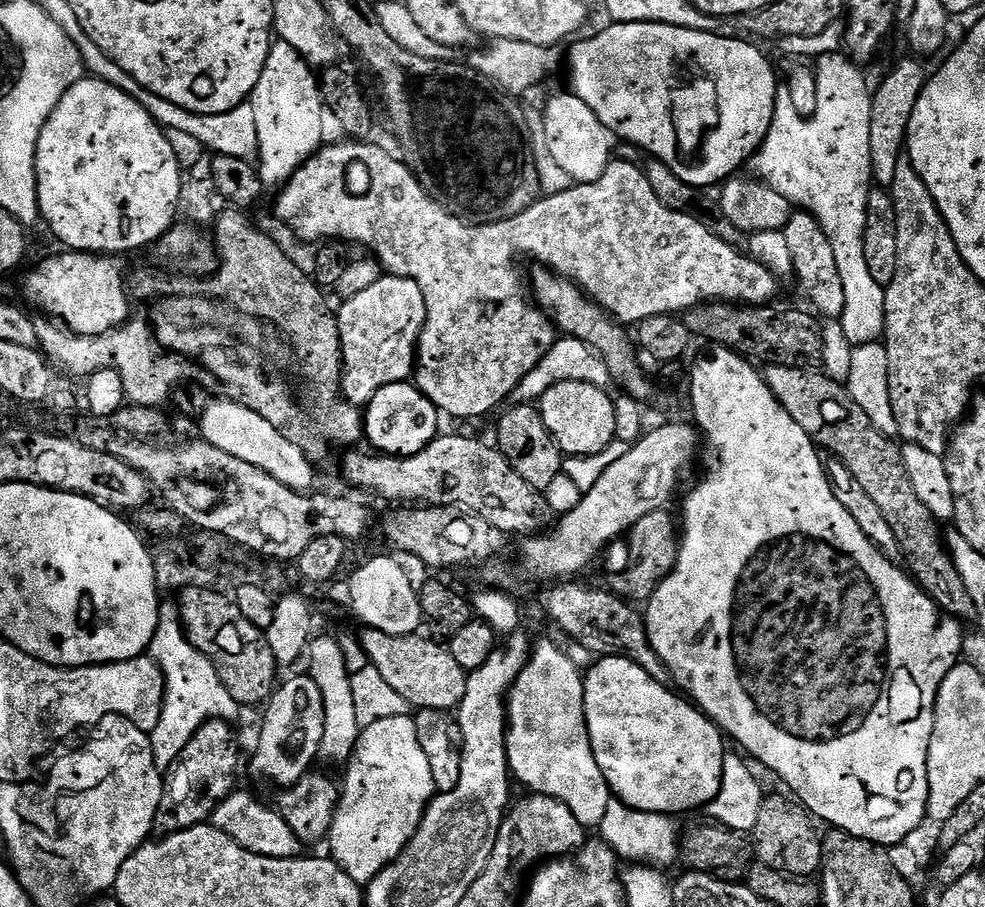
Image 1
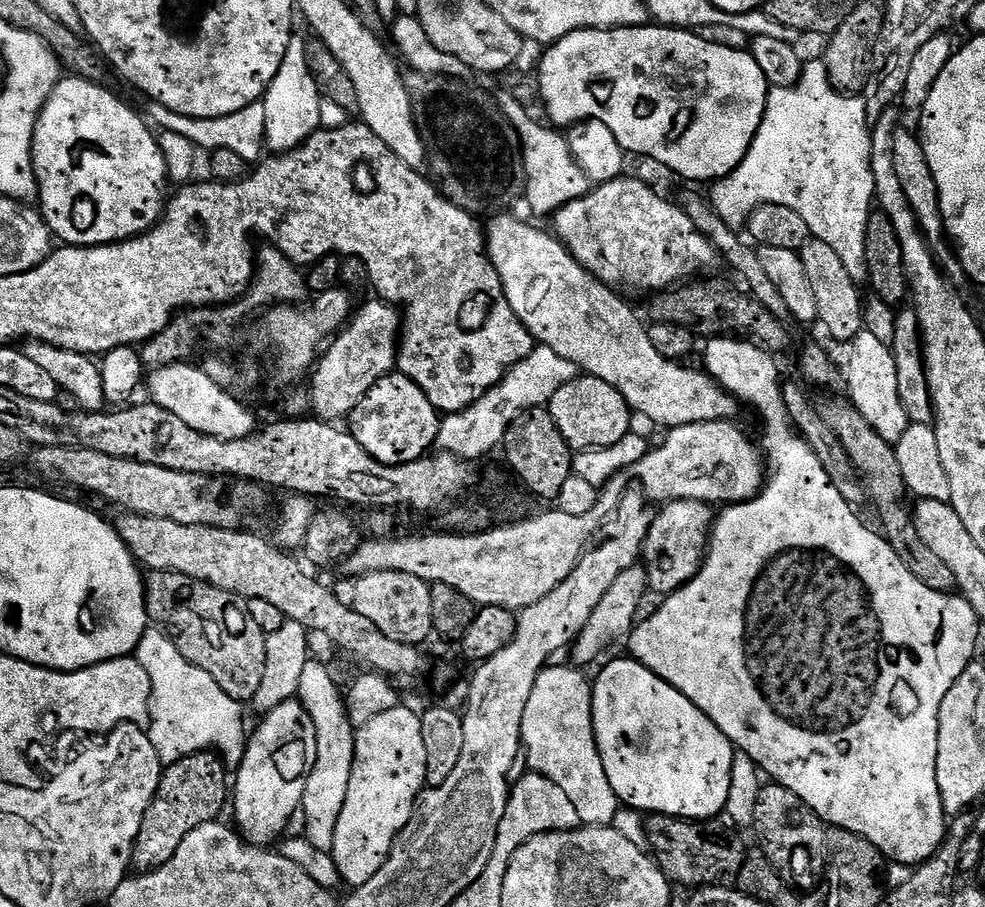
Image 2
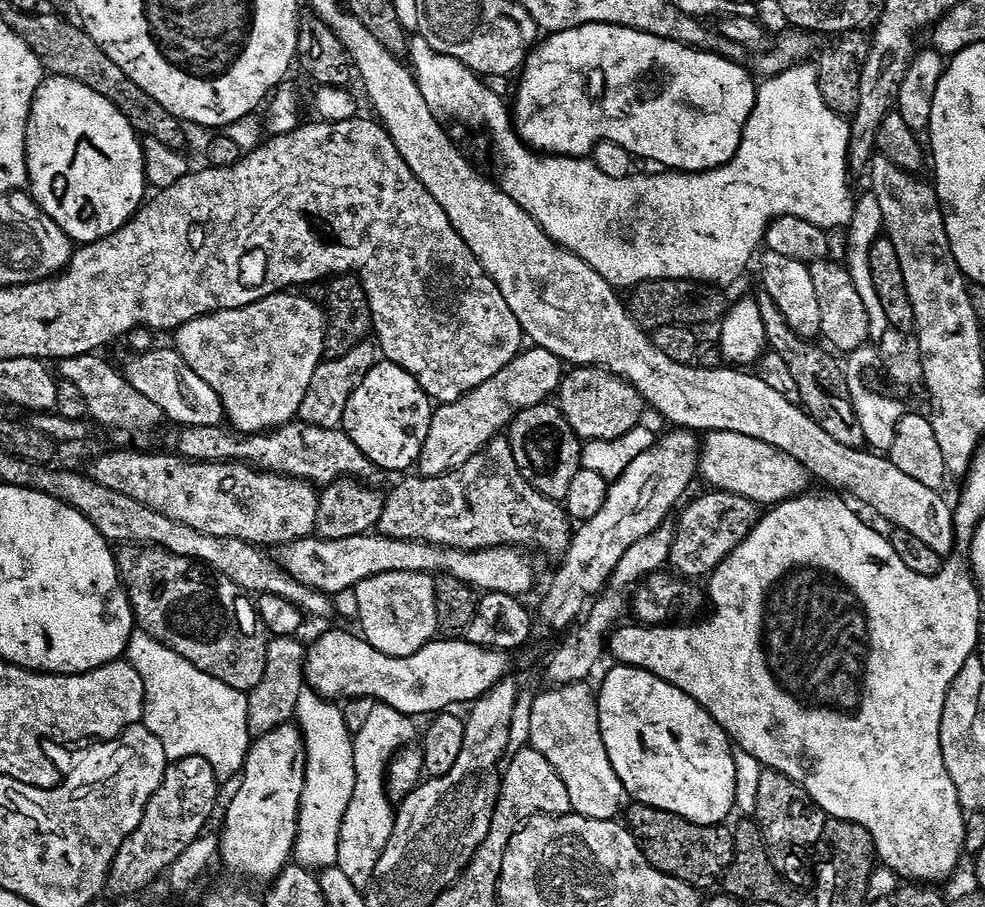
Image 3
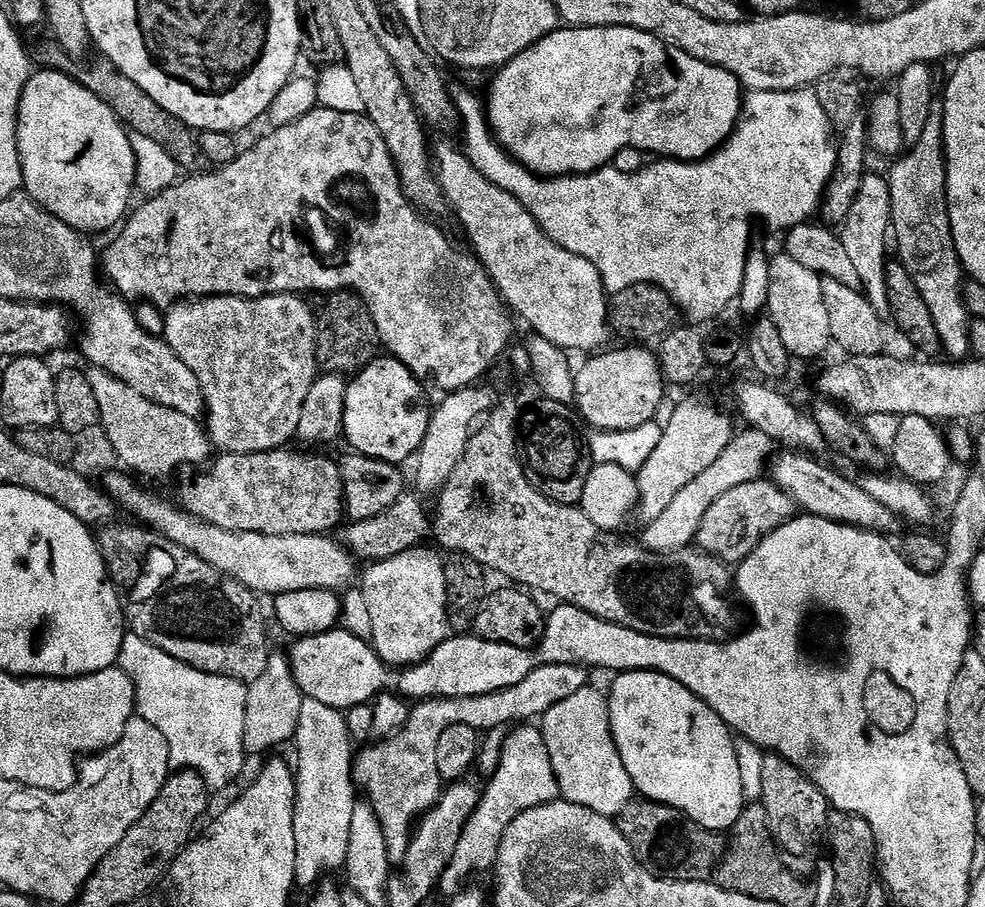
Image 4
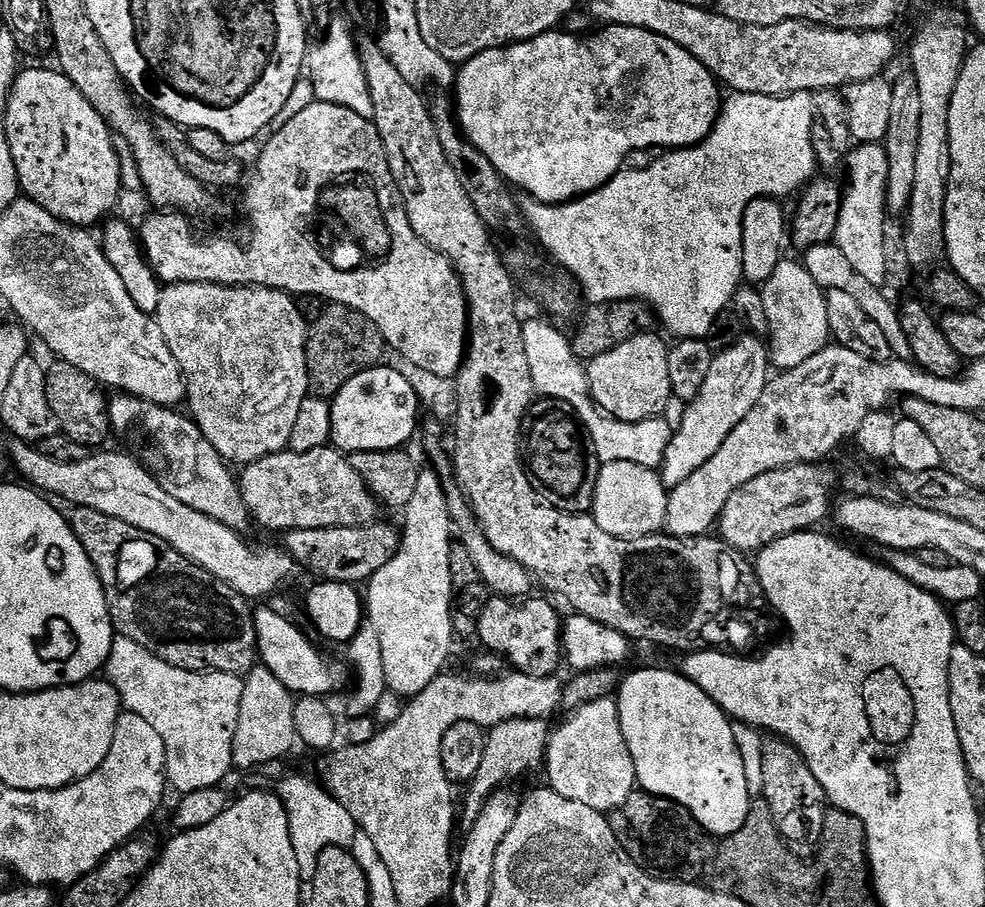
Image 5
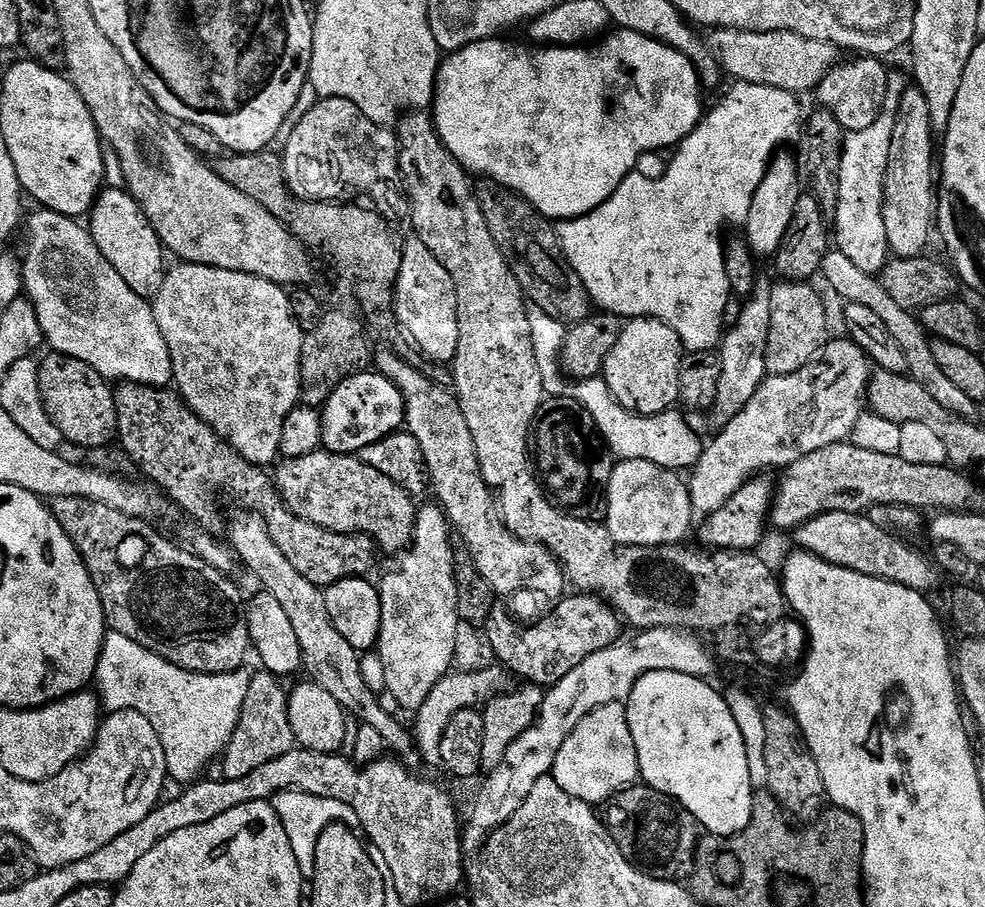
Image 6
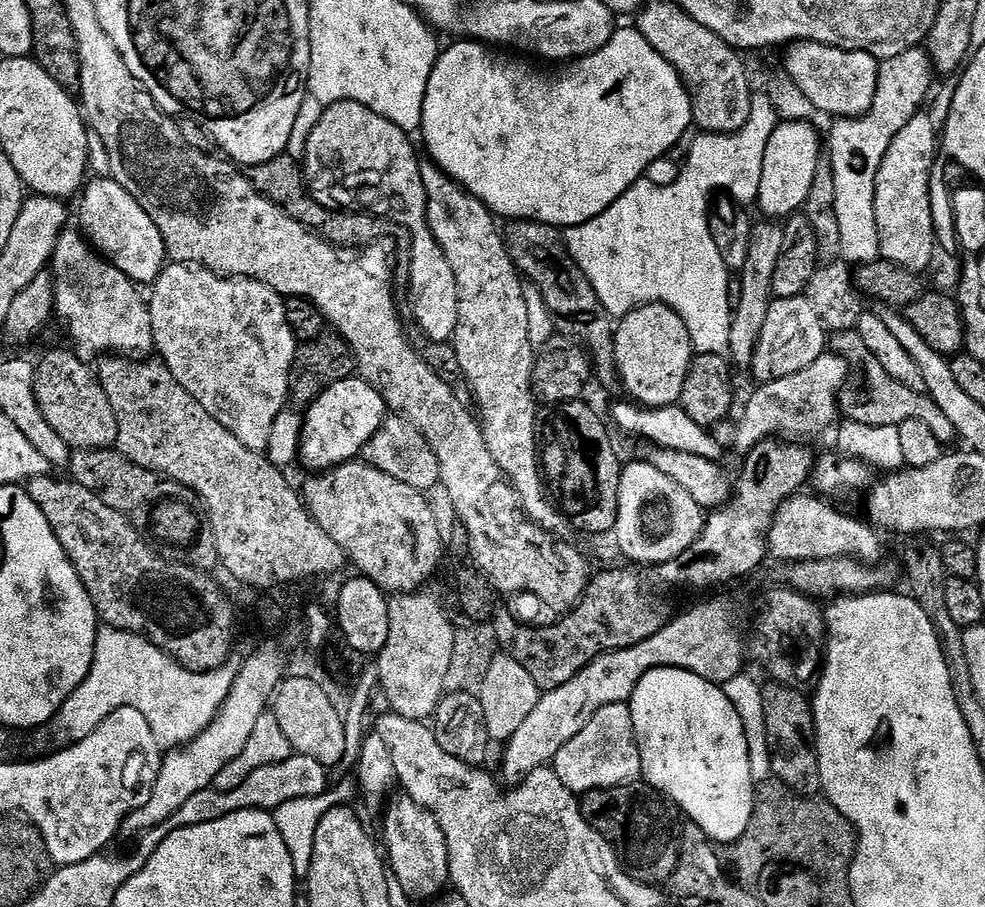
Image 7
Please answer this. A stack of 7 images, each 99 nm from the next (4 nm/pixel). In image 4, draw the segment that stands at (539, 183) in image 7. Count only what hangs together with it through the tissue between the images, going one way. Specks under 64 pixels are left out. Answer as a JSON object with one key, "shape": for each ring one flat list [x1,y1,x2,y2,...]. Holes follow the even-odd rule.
{"shape":[[561,27,542,38,536,44,531,44,525,52,518,54,510,63,504,65,495,73,492,85,486,96,486,111,488,126,493,136,502,145,505,152,516,160,523,168,530,169,537,176,551,178,554,176,581,176,587,172,597,172,598,169,611,165,612,160,623,148,636,148,639,152,651,154,657,152,657,157,669,160,702,160,712,155,736,128,742,107,742,89,736,81,736,76,722,70,713,64,702,62,682,50,664,44,657,36,646,34,633,28,573,28]]}

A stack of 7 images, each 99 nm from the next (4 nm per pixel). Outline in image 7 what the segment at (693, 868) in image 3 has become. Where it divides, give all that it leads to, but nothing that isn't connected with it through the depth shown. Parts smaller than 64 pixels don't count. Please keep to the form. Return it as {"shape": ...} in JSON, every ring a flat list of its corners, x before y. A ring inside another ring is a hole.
{"shape":[[630,783,583,793,579,801,586,822,616,849,620,863,629,876,640,884,667,885,680,865,682,834,686,823,680,809,667,796,655,788]]}

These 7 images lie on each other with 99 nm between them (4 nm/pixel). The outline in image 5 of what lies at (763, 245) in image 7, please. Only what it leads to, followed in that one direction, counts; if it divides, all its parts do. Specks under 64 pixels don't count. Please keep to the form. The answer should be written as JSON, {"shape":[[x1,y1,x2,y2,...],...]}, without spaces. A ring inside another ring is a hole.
{"shape":[[744,334,725,352,717,351,712,358,710,374,706,374,706,382,698,394,685,408,684,417,672,433,672,441,664,455,662,479,669,489,678,487,694,470,706,466,714,454,730,438,734,426,754,410,758,398,762,398,762,390,766,390,770,379,770,348,759,335]]}

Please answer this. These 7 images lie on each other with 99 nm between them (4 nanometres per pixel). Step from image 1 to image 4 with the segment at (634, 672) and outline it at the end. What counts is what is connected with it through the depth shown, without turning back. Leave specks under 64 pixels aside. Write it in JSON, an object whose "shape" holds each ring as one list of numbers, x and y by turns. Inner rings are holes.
{"shape":[[621,672,613,680,616,681,612,684,612,692,607,693,612,737,616,743,618,754,622,758,622,766,626,766,626,774,630,774,633,789,641,797,677,808,679,812,689,816,695,824,701,824,710,832,724,834,731,830,746,807,744,791,742,790,742,773,738,771,738,754,736,753,736,741,732,729,722,722,722,718,718,718,718,714,714,714,714,710,710,710,710,706,706,706,706,702,702,702,694,693,686,690,686,686,682,686,682,682,674,682,674,678,670,678,666,674,661,672]]}

